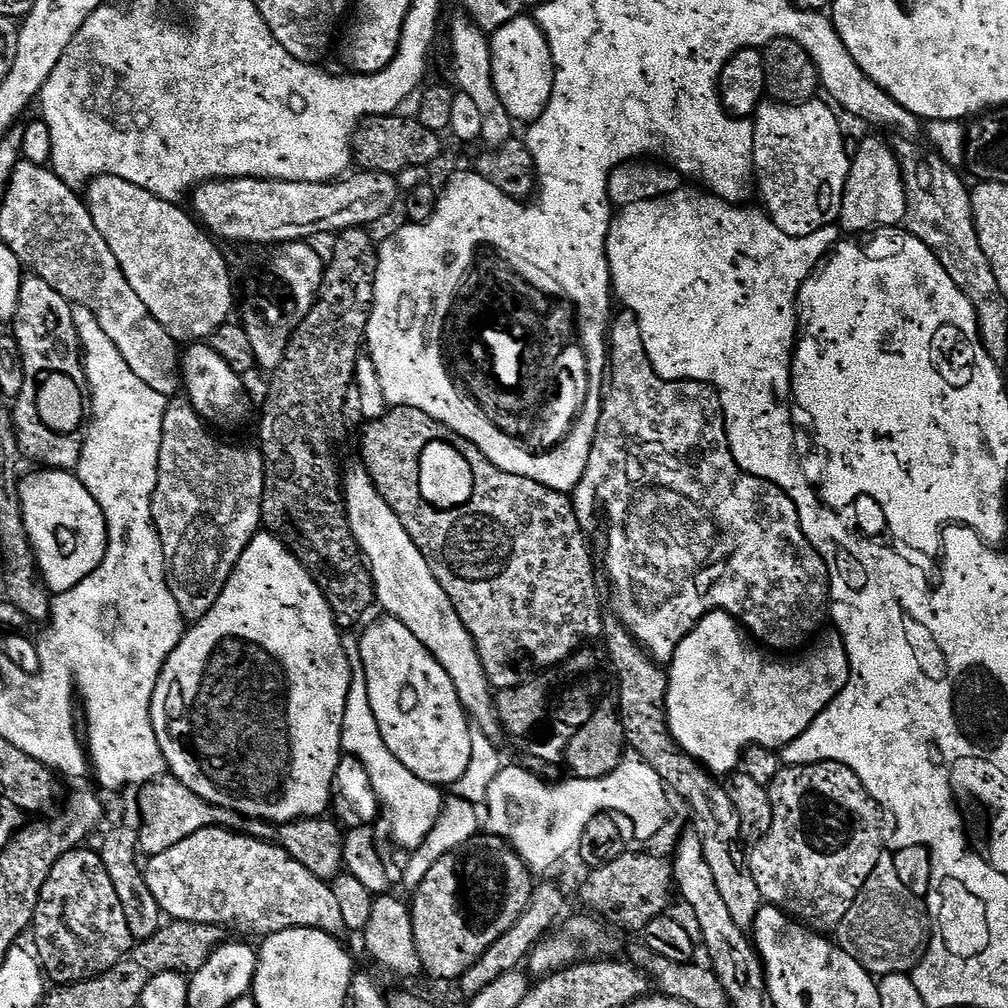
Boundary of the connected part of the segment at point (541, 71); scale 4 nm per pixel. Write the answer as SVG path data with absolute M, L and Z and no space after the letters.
M521 14L506 22L506 26L491 33L490 43L494 90L498 90L502 106L506 106L512 121L520 123L521 120L521 125L524 126L534 123L542 114L542 110L546 110L554 90L556 67L546 34L531 15Z

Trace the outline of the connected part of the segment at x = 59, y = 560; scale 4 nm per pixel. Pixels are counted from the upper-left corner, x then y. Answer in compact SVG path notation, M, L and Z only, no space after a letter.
M32 470L32 472L27 476L27 474L21 475L20 477L20 498L21 498L21 518L25 520L26 534L29 535L29 541L32 543L33 554L36 555L37 566L40 570L40 576L44 580L45 586L48 588L49 592L52 594L59 594L65 592L66 590L74 590L74 586L78 586L78 582L82 582L82 578L86 578L90 574L94 574L94 570L98 570L98 566L102 562L102 558L106 554L106 546L108 545L108 523L106 518L102 514L102 506L98 506L98 502L94 502L94 494L90 494L90 490L86 490L86 486L80 481L79 476L76 475L75 471L72 470Z

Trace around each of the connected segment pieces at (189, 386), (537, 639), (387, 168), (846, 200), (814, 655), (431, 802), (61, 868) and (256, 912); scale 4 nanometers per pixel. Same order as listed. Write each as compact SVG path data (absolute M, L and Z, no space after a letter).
M189 343L182 352L180 372L186 398L209 425L217 429L232 428L247 418L252 404L248 401L248 392L244 389L243 382L240 381L243 380L241 373L235 372L226 362L226 358L222 358L222 354L212 349L211 343Z
M389 407L385 416L367 421L363 426L364 433L360 436L360 456L364 459L363 471L370 474L378 494L386 498L390 510L398 514L414 546L422 550L434 578L438 578L438 586L446 590L458 618L462 618L462 626L466 626L470 638L476 644L484 673L493 689L517 687L529 678L543 673L545 671L543 668L555 669L589 642L596 642L592 640L601 639L606 613L600 609L600 588L596 585L596 568L592 565L592 552L588 549L583 534L580 533L582 522L576 516L571 499L565 493L542 486L530 478L518 478L518 474L506 474L506 470L498 470L498 466L494 466L494 462L490 462L490 458L486 458L486 454L478 450L478 446L454 434L454 430L442 426L442 422L430 418L430 414L422 414L422 410Z
M404 114L369 116L356 129L356 134L352 138L352 150L361 169L370 172L398 174L407 168L428 168L432 166L432 163L440 156L440 140L441 137L437 133L426 130L426 126L422 126L419 120L415 118L407 120Z
M868 136L861 142L857 152L855 149L851 162L842 198L839 227L848 234L867 234L882 228L903 225L908 199L900 173L900 160L895 151L889 145L887 148L878 137Z
M712 612L709 616L704 616L695 630L682 638L672 663L666 668L668 693L664 709L668 715L668 732L676 745L684 751L684 755L703 766L713 776L724 778L727 772L741 767L741 757L748 748L754 746L782 750L794 742L794 738L803 734L814 722L814 718L818 718L818 714L822 714L822 710L826 710L826 706L838 698L850 678L844 639L839 632L828 631L800 654L805 656L800 656L797 660L775 660L774 657L767 656L772 654L751 639L744 640L745 633L735 616L728 612Z
M344 634L341 635L340 641L342 642L342 650L346 650L346 662L350 662L350 674L352 675L350 678L350 694L346 694L346 714L342 714L340 746L343 755L353 756L358 762L362 762L362 766L366 768L366 772L370 776L370 783L373 790L376 791L376 796L383 811L388 811L388 820L392 823L392 836L396 839L397 846L408 848L407 850L415 850L422 846L423 840L427 838L435 824L439 822L440 812L444 810L446 796L440 793L443 791L437 785L422 782L422 778L410 774L410 770L406 770L406 766L402 766L402 762L398 762L398 758L394 758L394 754L390 754L390 746L386 746L386 742L382 742L382 730L378 730L378 718L374 718L374 709L370 706L370 690L366 686L366 670L362 666L360 636Z
M86 849L67 852L54 864L35 908L32 929L38 946L37 959L45 975L58 986L108 972L136 944L105 864L97 851Z
M228 828L198 830L198 834L190 834L190 838L178 842L178 846L170 846L170 850L163 854L147 857L143 870L146 886L150 886L150 894L154 894L154 902L158 902L161 913L172 920L213 924L225 930L233 928L257 938L273 936L291 928L317 928L337 938L346 932L329 881L310 874L302 862L290 858L277 844L255 840Z

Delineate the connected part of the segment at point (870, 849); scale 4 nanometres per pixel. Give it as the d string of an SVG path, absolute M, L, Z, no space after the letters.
M798 764L781 767L772 784L767 786L772 803L770 830L755 841L756 848L747 853L748 865L758 882L761 901L781 909L793 920L813 929L836 929L846 918L846 910L858 898L866 878L874 874L878 858L886 848L886 832L880 821L882 809L862 786L858 774L841 764Z

